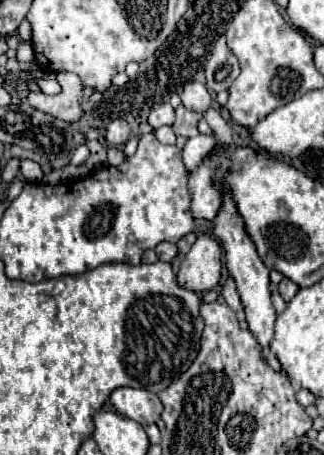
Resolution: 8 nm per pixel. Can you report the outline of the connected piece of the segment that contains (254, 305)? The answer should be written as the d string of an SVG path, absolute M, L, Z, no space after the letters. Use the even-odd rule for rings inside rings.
M224 197L224 205L218 213L218 217L214 219L214 235L220 239L224 251L226 251L226 269L232 275L232 279L238 285L238 293L246 311L246 321L248 327L252 331L252 335L256 337L256 341L262 347L262 359L278 373L282 373L280 361L276 359L274 353L270 353L270 341L274 337L274 323L276 323L276 311L270 299L270 279L268 279L268 267L262 263L262 259L258 257L254 243L250 241L248 233L244 231L242 225L242 217L238 217L238 211L234 209L234 201L230 197Z

